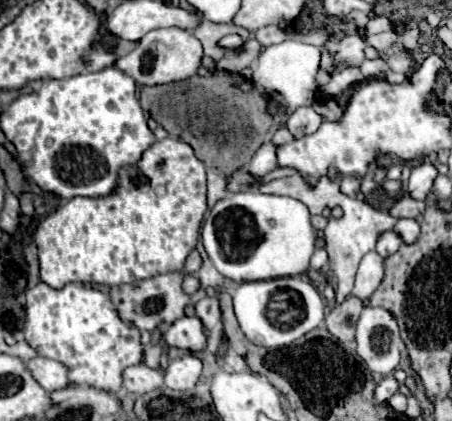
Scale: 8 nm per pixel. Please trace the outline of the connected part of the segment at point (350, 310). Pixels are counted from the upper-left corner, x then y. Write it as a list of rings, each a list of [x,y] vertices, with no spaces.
[[[349,295],[341,305],[337,305],[327,317],[325,327],[327,331],[339,341],[353,341],[355,339],[355,321],[363,309],[363,301],[359,297]]]

